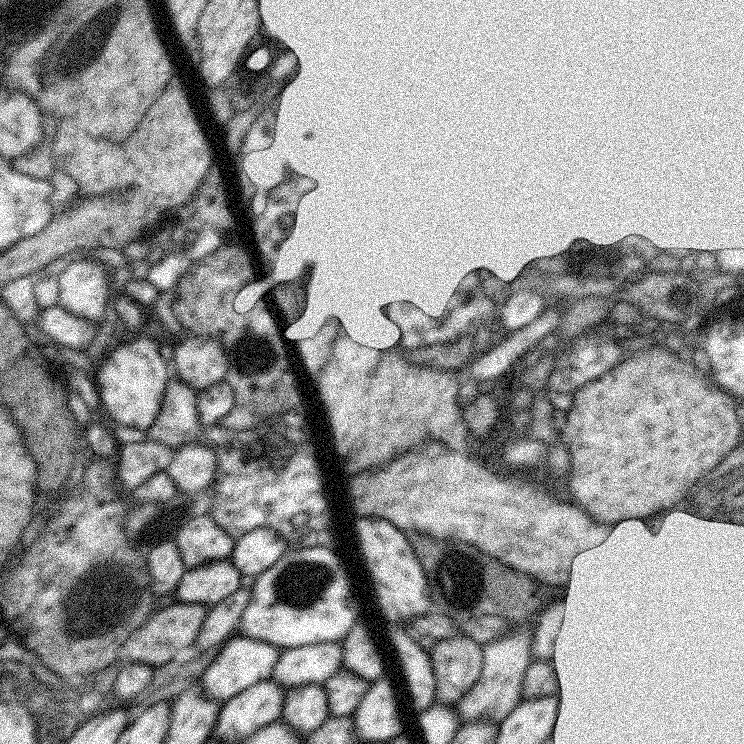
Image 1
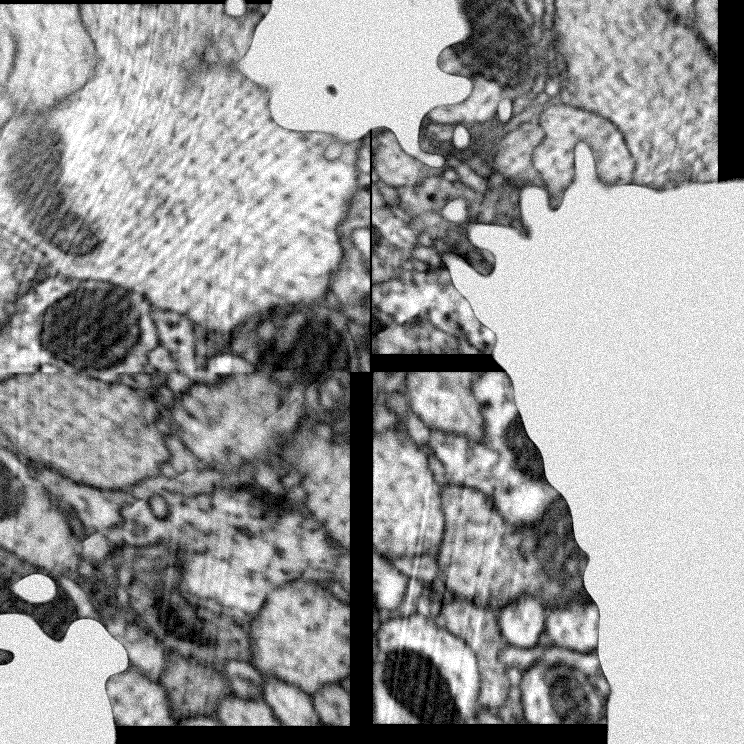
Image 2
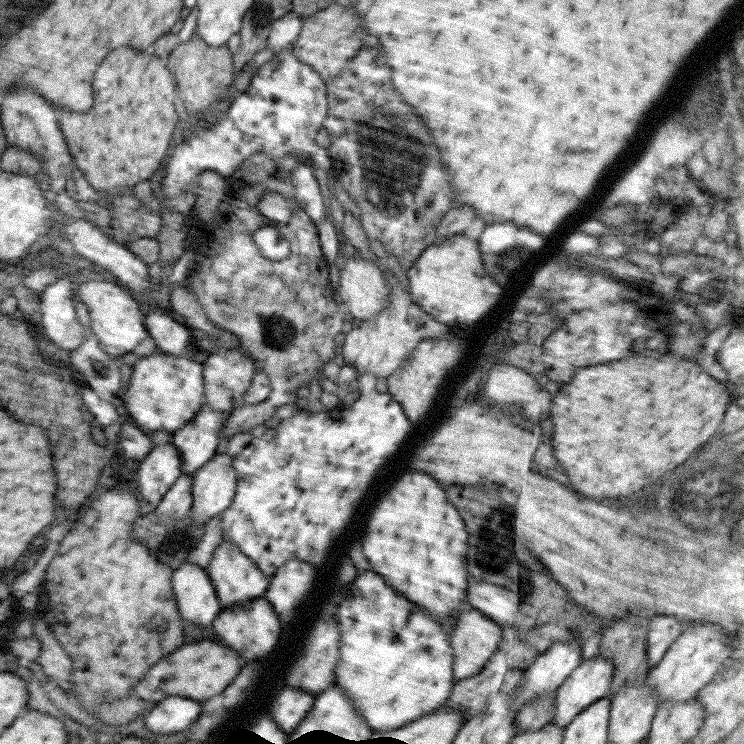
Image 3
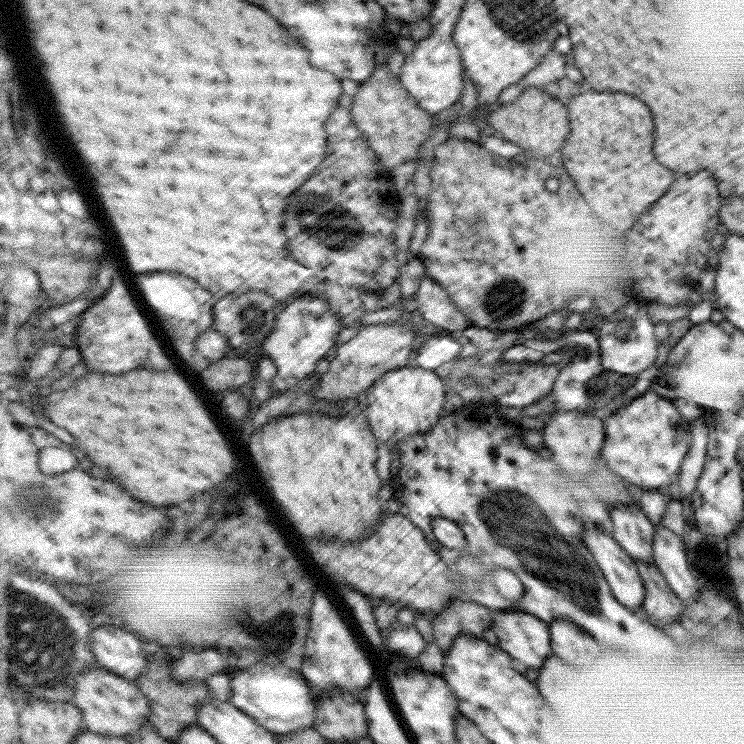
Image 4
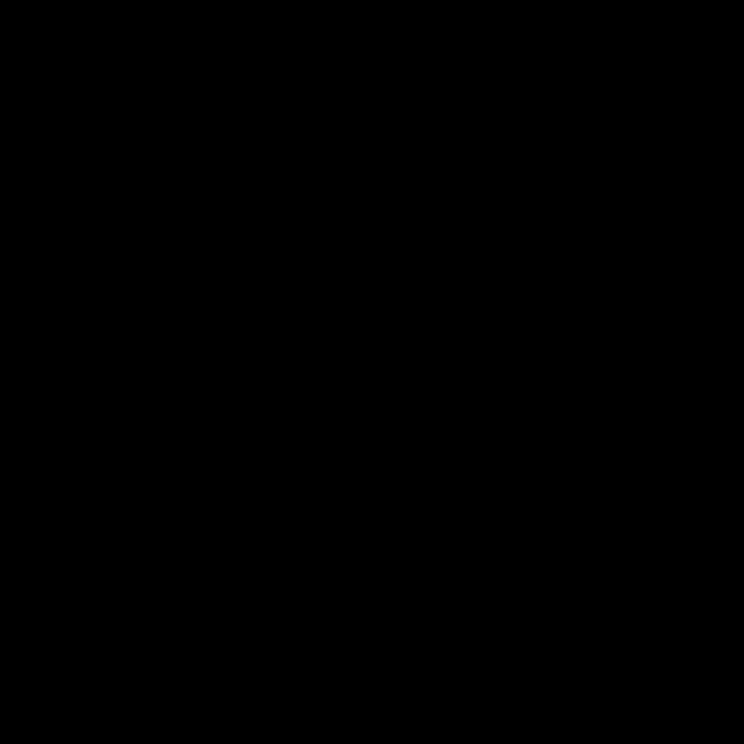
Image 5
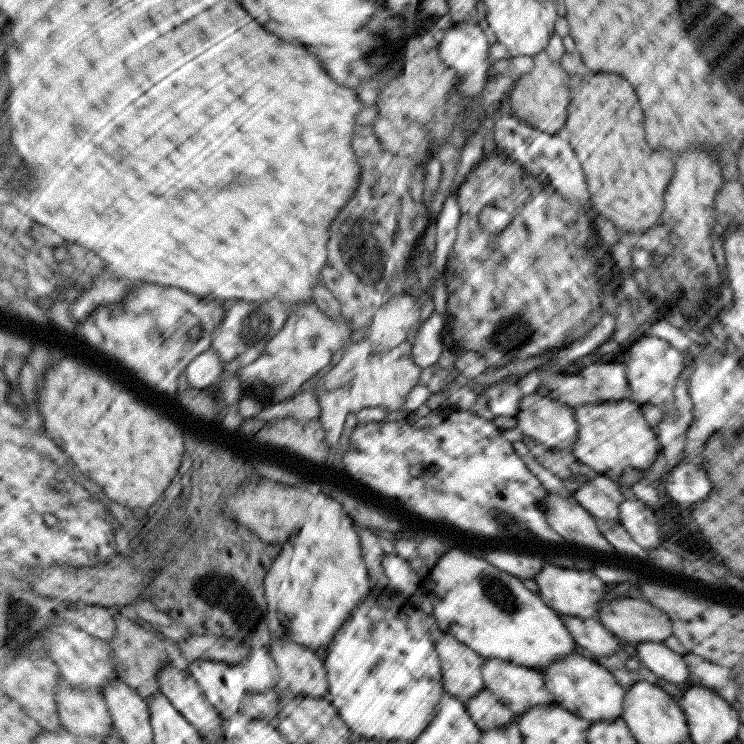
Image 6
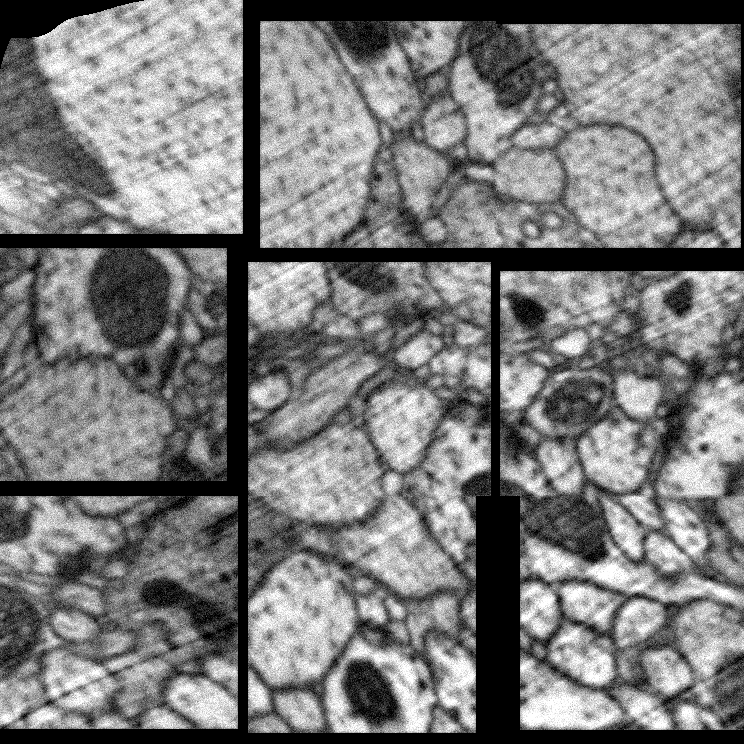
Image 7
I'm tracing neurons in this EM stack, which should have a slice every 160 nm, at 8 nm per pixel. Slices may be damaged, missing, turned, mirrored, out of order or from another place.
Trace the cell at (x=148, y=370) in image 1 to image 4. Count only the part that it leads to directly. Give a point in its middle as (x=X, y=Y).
(x=647, y=441)

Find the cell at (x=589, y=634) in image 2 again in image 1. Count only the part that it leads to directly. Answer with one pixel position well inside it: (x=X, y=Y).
(x=202, y=544)

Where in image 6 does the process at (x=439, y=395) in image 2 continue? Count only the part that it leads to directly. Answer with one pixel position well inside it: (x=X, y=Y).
(x=389, y=379)

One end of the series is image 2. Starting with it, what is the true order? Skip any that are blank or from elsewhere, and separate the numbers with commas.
2, 7, 4, 6, 3, 1

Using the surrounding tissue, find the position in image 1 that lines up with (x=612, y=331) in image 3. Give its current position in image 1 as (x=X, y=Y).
(x=611, y=342)

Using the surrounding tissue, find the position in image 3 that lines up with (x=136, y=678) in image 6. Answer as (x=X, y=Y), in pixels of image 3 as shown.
(x=612, y=703)

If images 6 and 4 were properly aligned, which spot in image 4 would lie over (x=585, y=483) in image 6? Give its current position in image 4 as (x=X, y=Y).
(x=609, y=483)

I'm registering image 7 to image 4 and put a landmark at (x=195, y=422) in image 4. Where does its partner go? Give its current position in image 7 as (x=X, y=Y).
(x=122, y=426)

